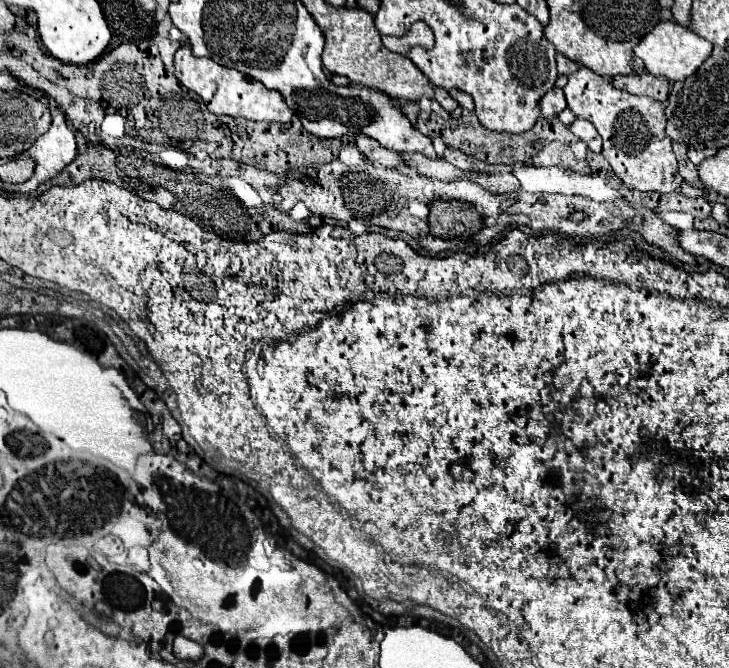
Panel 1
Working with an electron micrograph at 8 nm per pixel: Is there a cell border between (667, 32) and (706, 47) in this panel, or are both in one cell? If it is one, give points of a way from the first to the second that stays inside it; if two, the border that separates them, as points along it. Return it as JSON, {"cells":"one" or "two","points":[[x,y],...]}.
{"cells":"one","points":[[683,50]]}

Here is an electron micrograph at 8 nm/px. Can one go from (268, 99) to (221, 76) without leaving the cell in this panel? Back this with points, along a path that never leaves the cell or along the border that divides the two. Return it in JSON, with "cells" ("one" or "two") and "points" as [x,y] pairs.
{"cells":"one","points":[[244,88]]}

